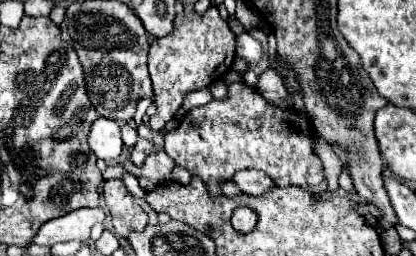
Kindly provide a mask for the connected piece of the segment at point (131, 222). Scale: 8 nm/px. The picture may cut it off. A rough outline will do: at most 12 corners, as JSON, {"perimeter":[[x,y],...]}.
{"perimeter":[[121,180],[103,182],[113,230],[127,238],[147,226]]}

